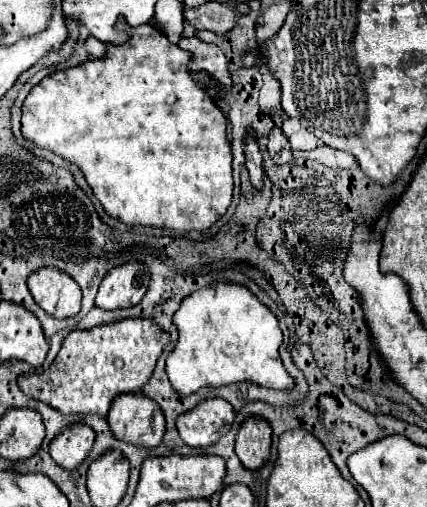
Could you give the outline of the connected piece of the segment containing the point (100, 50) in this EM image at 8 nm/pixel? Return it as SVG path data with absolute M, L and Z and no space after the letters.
M92 35L86 39L85 48L95 58L102 58L107 52L106 45Z

